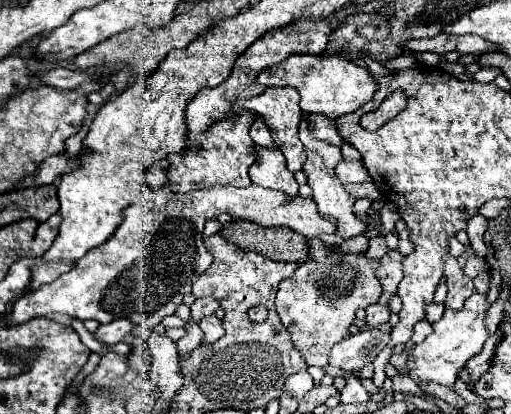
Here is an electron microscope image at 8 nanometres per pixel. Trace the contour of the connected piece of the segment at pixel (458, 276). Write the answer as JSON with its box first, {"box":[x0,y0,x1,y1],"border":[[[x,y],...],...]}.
{"box":[444,253,476,309],"border":[[[450,253],[444,255],[444,275],[446,275],[446,285],[448,285],[448,297],[446,297],[446,307],[450,309],[460,309],[464,301],[476,291],[472,279],[462,271],[458,259],[454,259]]]}

